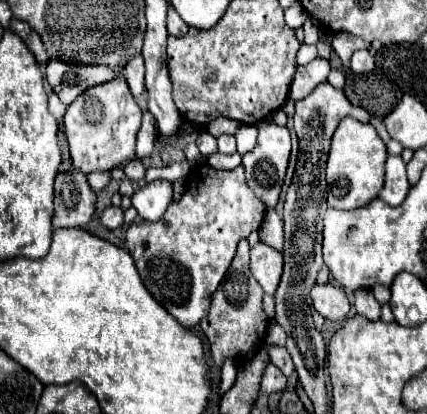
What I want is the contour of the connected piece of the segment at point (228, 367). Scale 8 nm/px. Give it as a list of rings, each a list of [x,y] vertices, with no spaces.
[[[228,357],[222,365],[222,383],[220,383],[220,395],[224,395],[232,385],[234,385],[234,379],[236,379],[236,361],[232,357]]]

